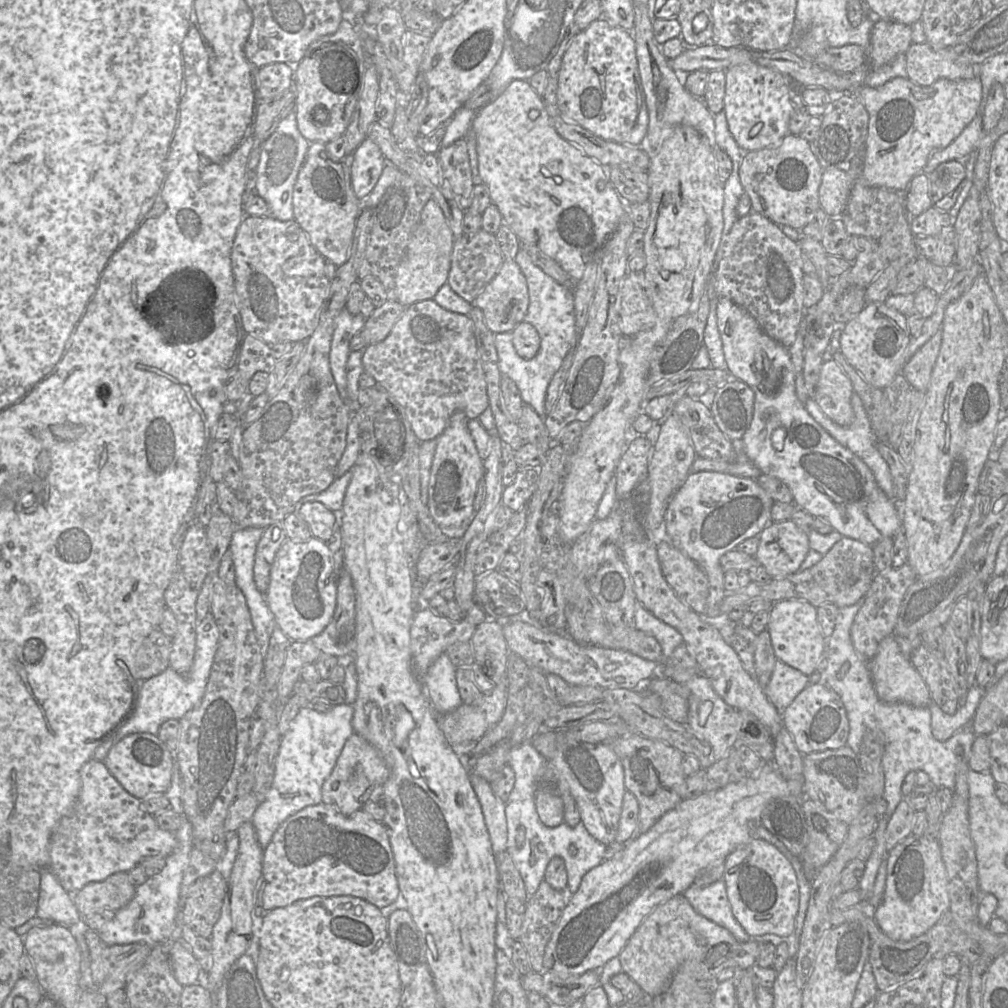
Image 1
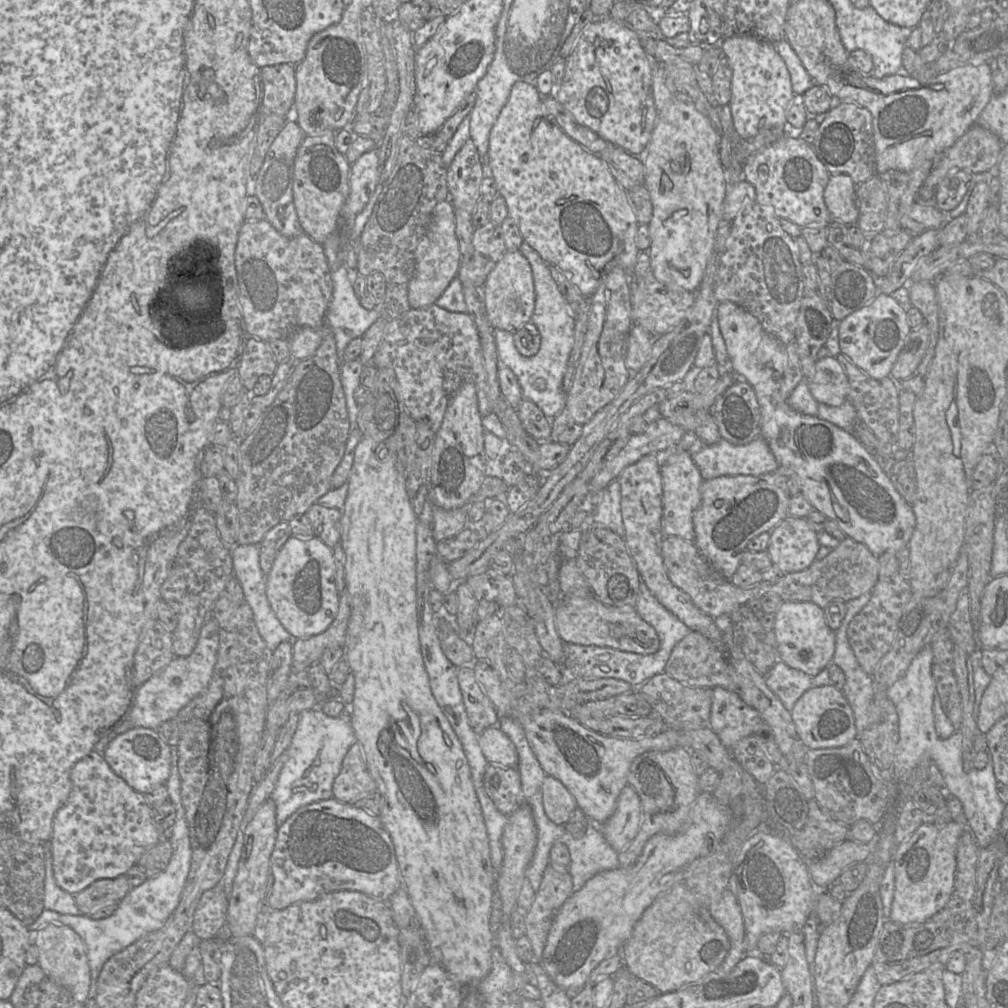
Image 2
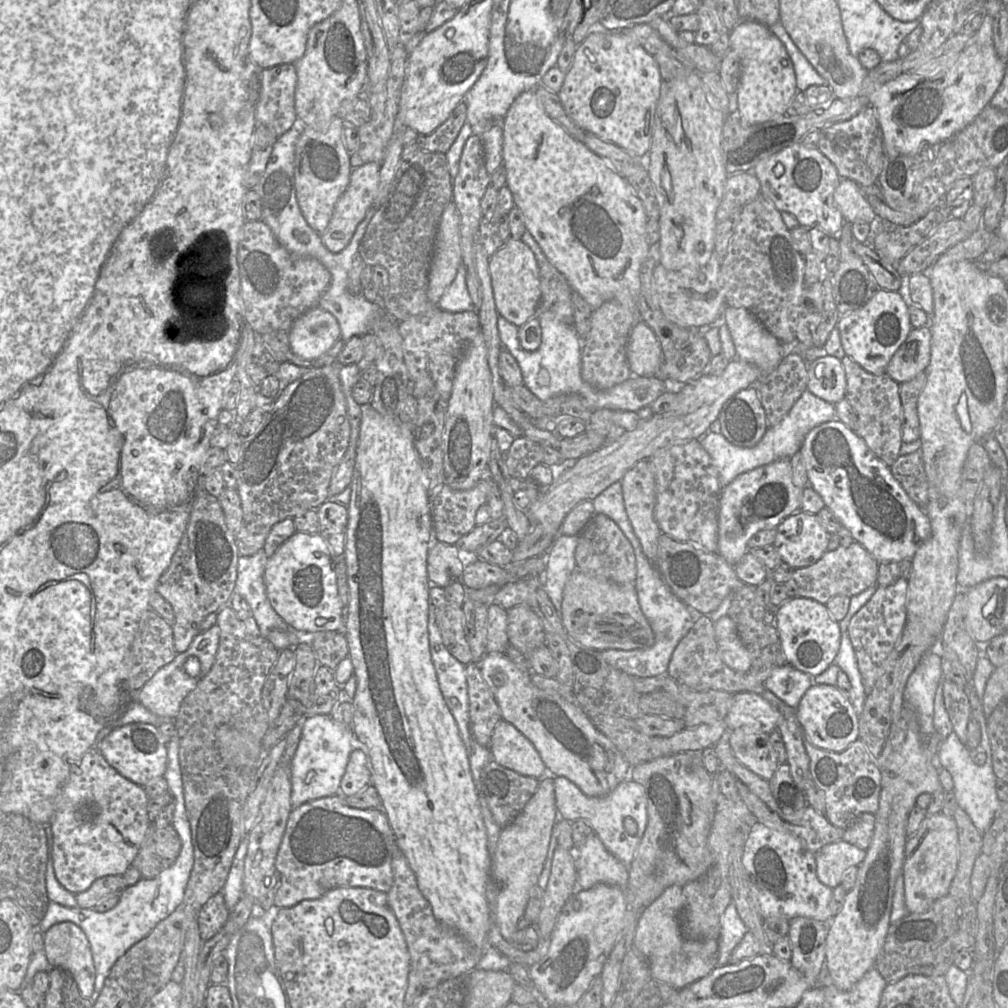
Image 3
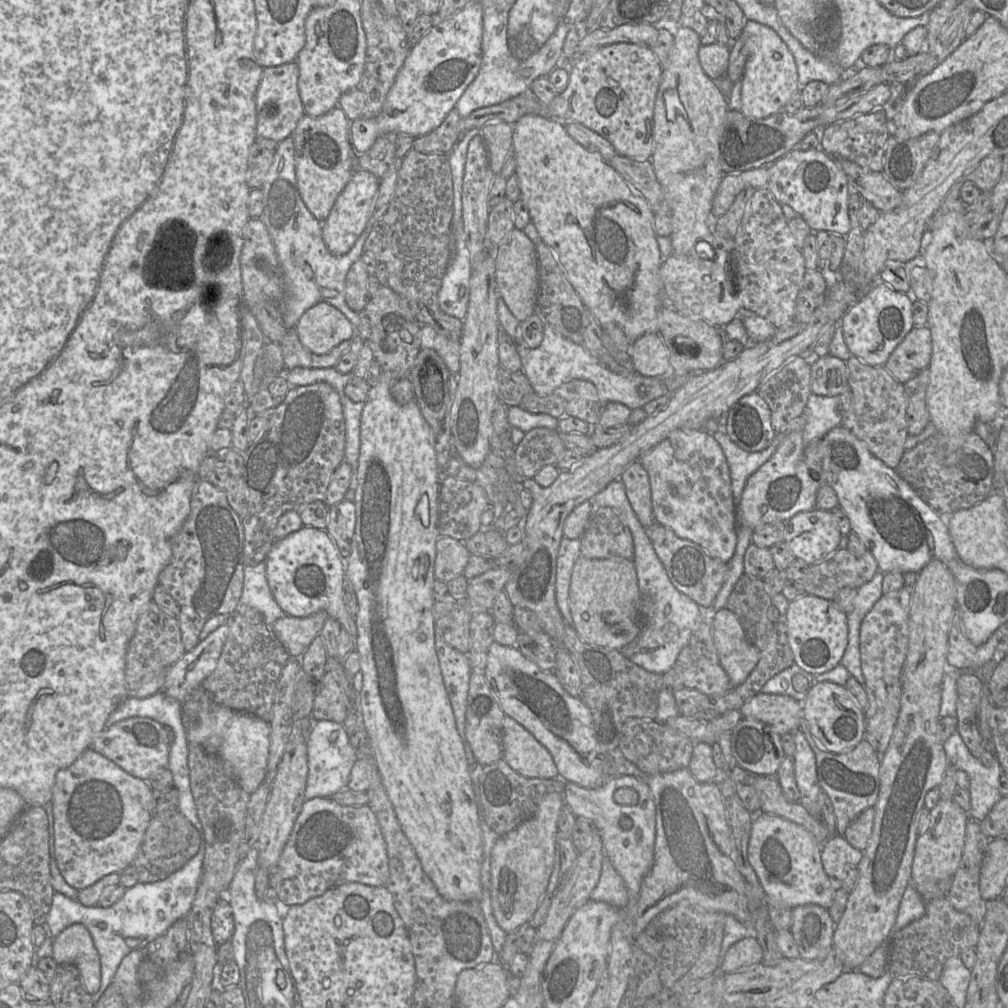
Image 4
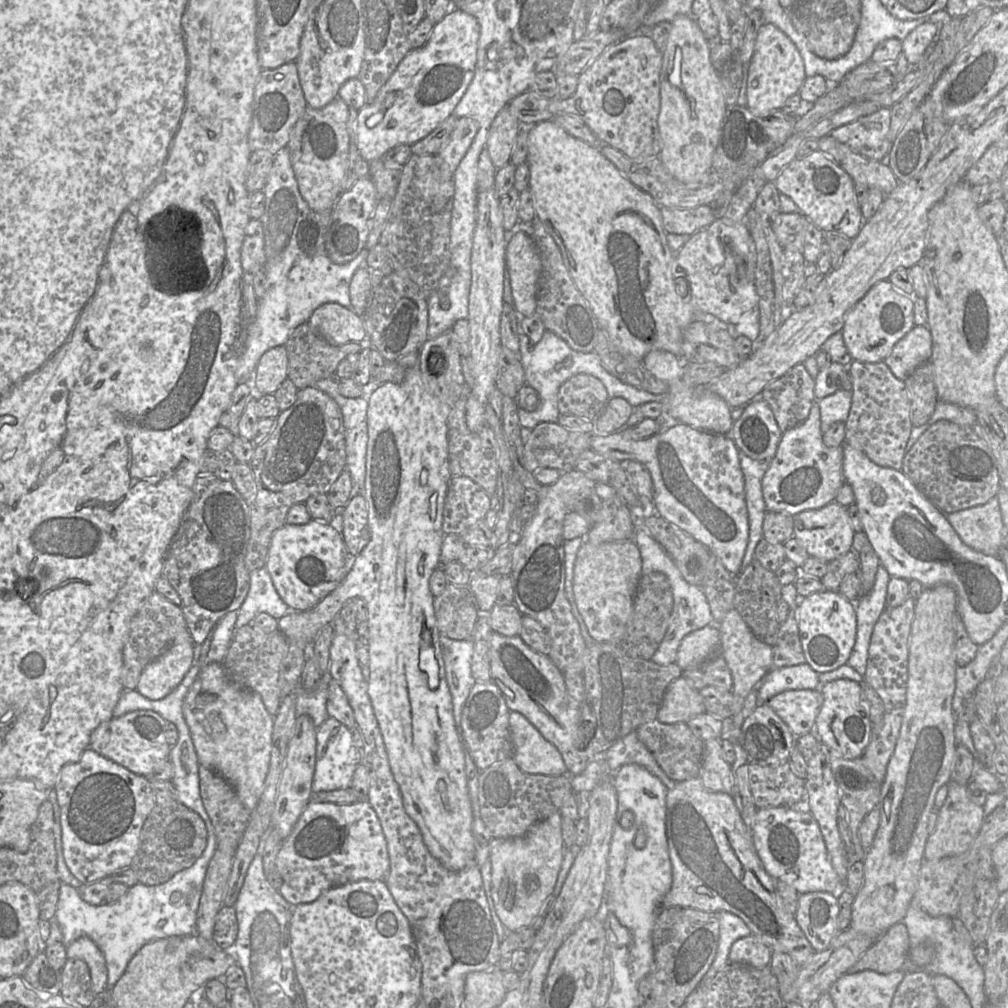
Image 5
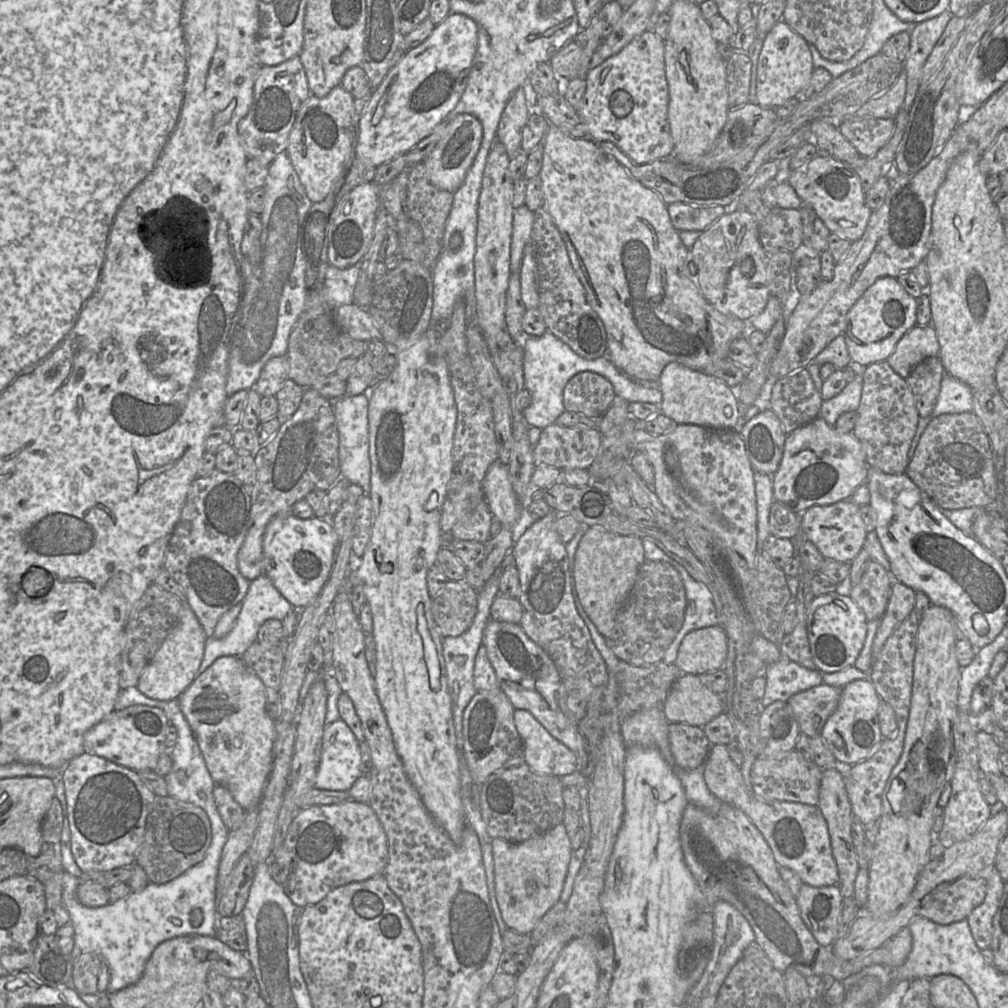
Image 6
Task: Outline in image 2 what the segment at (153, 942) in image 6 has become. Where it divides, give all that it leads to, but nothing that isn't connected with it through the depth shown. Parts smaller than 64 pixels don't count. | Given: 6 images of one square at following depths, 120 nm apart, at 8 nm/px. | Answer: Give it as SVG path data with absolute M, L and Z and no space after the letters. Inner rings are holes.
M182 803L173 804L176 810L175 823L167 836L170 840L172 847L172 855L167 867L158 875L147 878L142 884L139 886L131 888L131 890L126 894L126 896L118 902L117 909L115 912L104 919L92 919L88 915L80 914L80 915L68 915L68 914L60 914L51 910L44 909L40 916L35 920L33 924L31 924L28 928L29 931L29 944L35 943L35 936L37 931L40 928L43 928L47 924L50 923L62 923L71 927L83 940L86 952L88 964L90 967L90 987L88 991L88 1000L93 1000L96 994L97 989L97 980L99 973L104 965L104 963L114 954L126 948L130 944L134 943L144 935L158 930L161 928L166 920L173 913L175 908L177 907L180 897L186 882L187 875L190 870L191 863L191 845L189 838L189 829L186 817L186 812L183 812L181 806Z

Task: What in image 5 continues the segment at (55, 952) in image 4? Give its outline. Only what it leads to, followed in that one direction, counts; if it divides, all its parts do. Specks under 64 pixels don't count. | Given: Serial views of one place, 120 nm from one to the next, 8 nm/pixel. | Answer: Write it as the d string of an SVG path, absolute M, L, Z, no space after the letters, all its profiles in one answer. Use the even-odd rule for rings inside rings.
M82 936L67 946L66 954L68 959L75 958L86 962L94 994L103 995L107 987L108 971L99 947L89 937Z

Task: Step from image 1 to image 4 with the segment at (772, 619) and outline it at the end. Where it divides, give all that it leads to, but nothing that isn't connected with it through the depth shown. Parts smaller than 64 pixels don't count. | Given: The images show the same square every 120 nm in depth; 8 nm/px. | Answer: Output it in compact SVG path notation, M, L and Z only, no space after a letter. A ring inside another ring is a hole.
M804 594L790 601L783 618L796 665L816 675L841 664L848 643L847 614L839 610L832 600Z

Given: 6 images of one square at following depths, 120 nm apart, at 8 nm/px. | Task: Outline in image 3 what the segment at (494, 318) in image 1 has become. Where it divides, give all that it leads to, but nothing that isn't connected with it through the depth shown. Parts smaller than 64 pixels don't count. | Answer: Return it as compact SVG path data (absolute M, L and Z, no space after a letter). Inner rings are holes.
M509 238L493 256L490 257L489 271L497 313L518 328L530 318L537 316L541 297L539 266L532 250L521 239Z

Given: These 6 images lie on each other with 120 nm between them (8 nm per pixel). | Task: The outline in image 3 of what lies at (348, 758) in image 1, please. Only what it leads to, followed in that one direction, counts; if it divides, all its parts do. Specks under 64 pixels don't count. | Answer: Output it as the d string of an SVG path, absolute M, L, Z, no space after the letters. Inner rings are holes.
M356 746L350 754L346 771L341 779L339 794L343 797L356 795L371 783L367 753L363 747Z

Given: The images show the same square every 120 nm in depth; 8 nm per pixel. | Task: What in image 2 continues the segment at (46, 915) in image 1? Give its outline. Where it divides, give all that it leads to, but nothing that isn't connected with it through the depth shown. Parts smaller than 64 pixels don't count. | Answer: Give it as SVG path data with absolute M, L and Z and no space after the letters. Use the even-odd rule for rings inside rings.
M51 840L44 843L44 908L60 914L80 915L74 895L59 887L53 877Z

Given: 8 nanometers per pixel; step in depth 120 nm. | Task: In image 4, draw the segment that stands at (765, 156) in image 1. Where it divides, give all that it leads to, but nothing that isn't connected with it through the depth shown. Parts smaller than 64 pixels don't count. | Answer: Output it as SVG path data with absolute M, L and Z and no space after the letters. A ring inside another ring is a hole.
M798 147L768 166L767 188L780 204L793 208L813 232L827 231L846 236L850 230L851 189L835 158L820 148L803 151Z

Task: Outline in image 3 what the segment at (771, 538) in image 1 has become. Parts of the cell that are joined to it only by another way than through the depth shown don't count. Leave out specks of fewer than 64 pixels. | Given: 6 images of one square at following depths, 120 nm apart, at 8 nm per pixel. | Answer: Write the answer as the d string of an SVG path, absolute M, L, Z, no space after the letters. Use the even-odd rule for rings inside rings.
M798 511L785 518L776 528L773 546L777 549L783 563L794 569L815 564L826 552L830 541L830 533L821 525L817 515Z

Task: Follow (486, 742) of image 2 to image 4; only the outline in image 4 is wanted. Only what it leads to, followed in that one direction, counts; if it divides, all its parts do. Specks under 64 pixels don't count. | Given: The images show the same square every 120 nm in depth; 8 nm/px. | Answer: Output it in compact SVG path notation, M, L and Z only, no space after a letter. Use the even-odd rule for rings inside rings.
M509 716L502 724L503 760L527 778L554 779L559 773L550 752Z

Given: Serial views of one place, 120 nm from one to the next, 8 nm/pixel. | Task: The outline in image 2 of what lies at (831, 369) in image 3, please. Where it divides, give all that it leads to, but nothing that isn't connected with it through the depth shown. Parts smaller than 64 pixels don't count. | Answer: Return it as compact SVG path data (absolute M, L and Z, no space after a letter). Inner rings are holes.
M835 356L819 358L815 364L815 374L807 382L818 403L837 407L848 399L848 377Z

